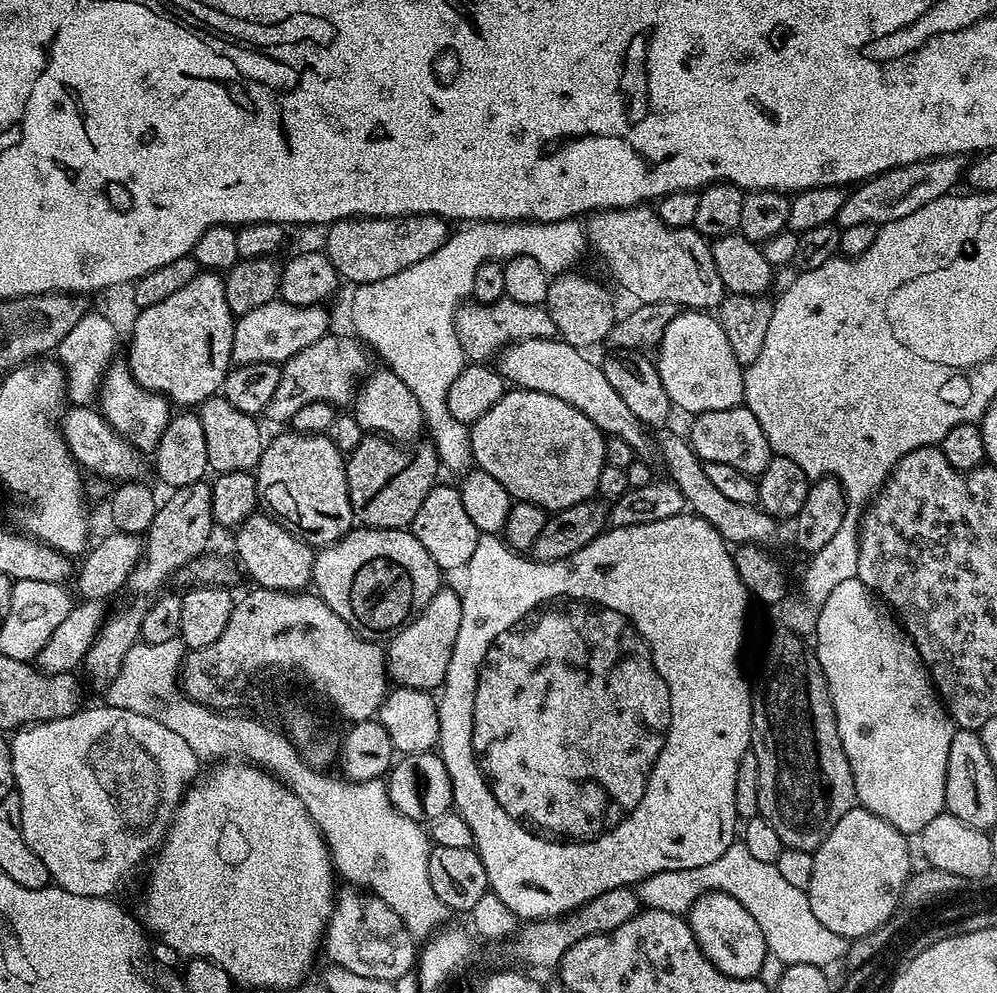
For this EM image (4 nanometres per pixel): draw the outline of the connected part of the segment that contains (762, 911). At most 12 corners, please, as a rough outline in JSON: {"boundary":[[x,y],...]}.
{"boundary":[[666,870],[634,891],[644,908],[687,914],[725,892],[785,966],[845,959],[849,941],[818,922],[781,876]]}

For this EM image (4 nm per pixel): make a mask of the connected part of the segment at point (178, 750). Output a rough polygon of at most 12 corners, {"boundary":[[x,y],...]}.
{"boundary":[[84,706],[11,737],[26,846],[111,897],[201,764]]}

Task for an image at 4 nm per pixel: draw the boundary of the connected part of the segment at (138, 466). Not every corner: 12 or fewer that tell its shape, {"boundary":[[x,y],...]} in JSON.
{"boundary":[[75,405],[60,429],[87,473],[136,482],[145,457],[95,407]]}

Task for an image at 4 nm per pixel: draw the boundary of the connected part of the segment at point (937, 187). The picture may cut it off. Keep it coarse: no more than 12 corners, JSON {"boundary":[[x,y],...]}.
{"boundary":[[963,156],[891,168],[847,193],[840,228],[883,226],[949,195]]}

